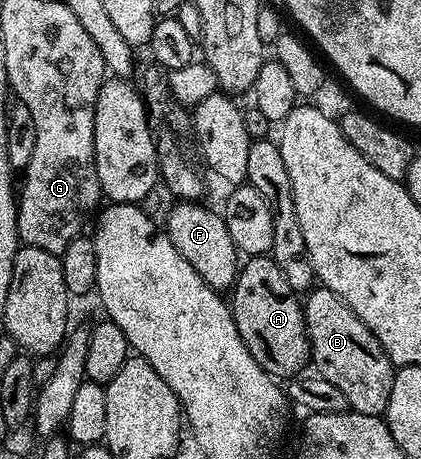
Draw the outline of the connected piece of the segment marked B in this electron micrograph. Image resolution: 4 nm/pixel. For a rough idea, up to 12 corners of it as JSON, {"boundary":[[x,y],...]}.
{"boundary":[[325,285],[302,299],[314,373],[386,415],[397,370]]}

